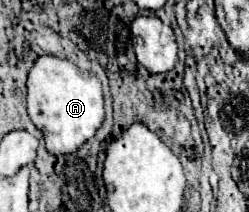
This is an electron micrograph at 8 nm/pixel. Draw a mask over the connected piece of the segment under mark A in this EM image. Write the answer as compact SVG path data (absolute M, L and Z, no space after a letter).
M44 55L28 73L28 115L36 129L42 131L50 155L74 153L96 135L104 121L102 85L94 75L80 71L74 63Z

